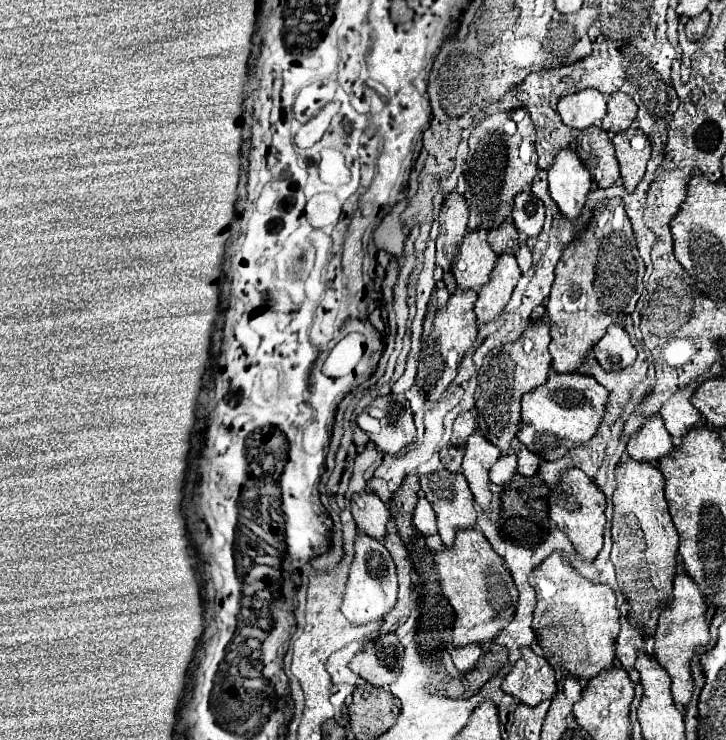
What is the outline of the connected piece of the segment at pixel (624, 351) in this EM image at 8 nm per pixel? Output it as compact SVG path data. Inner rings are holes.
M622 325L608 327L606 335L592 347L592 353L606 371L620 371L636 361L636 349Z

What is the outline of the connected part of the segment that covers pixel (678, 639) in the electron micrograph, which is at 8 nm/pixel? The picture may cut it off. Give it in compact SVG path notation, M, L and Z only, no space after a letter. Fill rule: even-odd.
M678 567L676 579L674 579L674 601L668 611L662 611L658 629L656 629L656 645L654 645L654 655L660 667L664 667L672 679L672 695L674 703L678 707L688 709L694 693L694 681L690 673L690 659L694 657L696 649L706 647L710 641L708 635L708 621L706 621L706 605L704 599L696 587L696 583L686 575L682 567Z

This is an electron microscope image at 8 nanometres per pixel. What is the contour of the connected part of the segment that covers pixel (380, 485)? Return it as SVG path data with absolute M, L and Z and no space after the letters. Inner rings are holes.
M372 477L370 481L368 481L368 489L374 493L374 495L378 495L384 503L390 503L390 489L388 489L388 485L386 485L386 481L384 479L376 479L376 477Z

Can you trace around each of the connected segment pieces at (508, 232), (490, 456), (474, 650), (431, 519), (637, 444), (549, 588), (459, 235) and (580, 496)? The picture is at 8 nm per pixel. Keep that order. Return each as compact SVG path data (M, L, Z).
M504 221L498 229L488 233L488 243L496 255L506 255L506 253L514 255L518 249L516 241L518 241L518 231L510 221Z
M478 431L468 439L464 449L462 473L468 479L476 505L484 513L490 513L490 501L492 501L488 471L492 469L492 463L496 463L498 457L500 457L500 449L488 443Z
M476 645L458 647L452 651L452 661L460 673L468 673L468 671L472 671L472 667L476 667L480 655L482 655L482 649Z
M420 497L418 505L414 509L414 527L422 535L436 535L438 533L436 513L432 511L432 505L428 503L426 497Z
M652 417L646 421L642 431L630 437L626 451L634 461L656 465L664 455L674 451L674 443L664 427L664 421L660 417Z
M552 553L532 571L530 585L538 593L532 629L544 657L570 675L576 675L582 683L588 683L602 669L612 669L616 659L616 637L620 631L620 611L616 609L614 591L608 585L596 585L584 579L564 563L560 553Z
M450 193L440 209L440 231L436 239L436 265L446 273L452 271L452 263L458 255L460 243L468 231L468 207L462 195Z
M580 469L564 471L562 483L552 489L548 497L550 507L550 519L566 533L570 539L576 555L584 561L594 561L604 545L604 525L606 525L606 497L596 487L596 483Z

